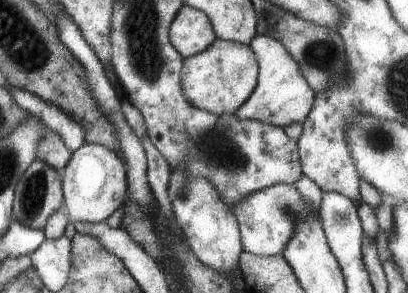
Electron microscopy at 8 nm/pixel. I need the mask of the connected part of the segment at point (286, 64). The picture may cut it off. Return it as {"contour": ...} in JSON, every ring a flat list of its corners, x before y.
{"contour":[[256,33,248,46,250,46,250,50,254,52,256,63,259,67,257,84,252,90,252,93,248,96,248,99,232,115,239,120,247,119,282,128,294,122,302,123,308,115,310,108,312,108,315,94,306,85,296,65,296,60,294,60,286,48,280,44,280,41,276,40,274,37]]}

